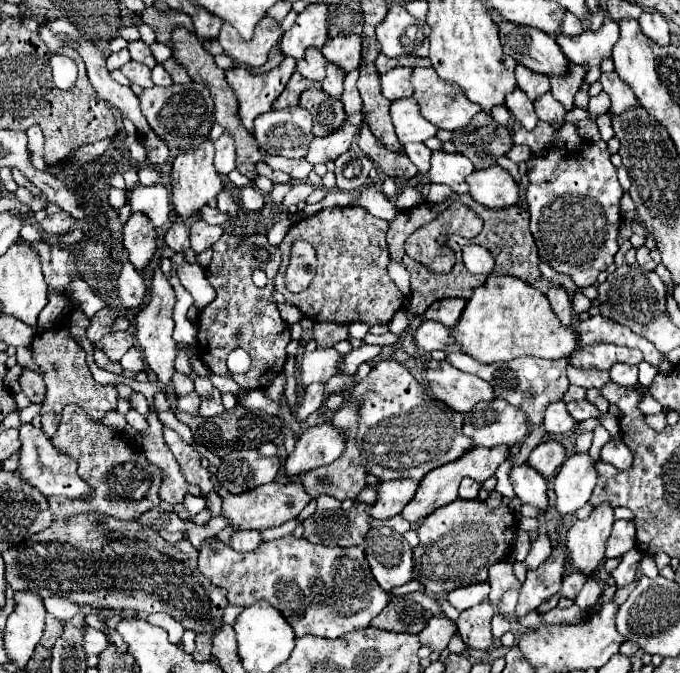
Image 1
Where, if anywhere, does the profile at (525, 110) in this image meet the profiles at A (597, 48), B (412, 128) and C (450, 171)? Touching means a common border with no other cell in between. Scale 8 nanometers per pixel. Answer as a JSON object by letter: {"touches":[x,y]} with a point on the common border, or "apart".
{"A":"apart","B":"apart","C":"apart"}

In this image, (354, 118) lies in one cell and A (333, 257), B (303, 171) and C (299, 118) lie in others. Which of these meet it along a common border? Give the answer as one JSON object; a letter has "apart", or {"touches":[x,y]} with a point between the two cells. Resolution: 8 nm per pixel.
{"A":"apart","B":"apart","C":"apart"}

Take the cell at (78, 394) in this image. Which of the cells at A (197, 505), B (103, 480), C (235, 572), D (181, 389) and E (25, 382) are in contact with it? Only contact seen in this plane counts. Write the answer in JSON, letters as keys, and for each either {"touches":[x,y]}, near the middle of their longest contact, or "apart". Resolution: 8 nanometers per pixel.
{"A":"apart","B":{"touches":[77,406]},"C":"apart","D":"apart","E":{"touches":[45,388]}}

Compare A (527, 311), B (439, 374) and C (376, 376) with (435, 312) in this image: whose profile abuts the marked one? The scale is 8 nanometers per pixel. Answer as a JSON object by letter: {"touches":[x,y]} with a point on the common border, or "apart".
{"A":{"touches":[460,315]},"B":"apart","C":"apart"}

